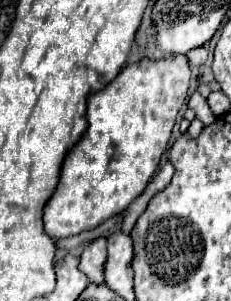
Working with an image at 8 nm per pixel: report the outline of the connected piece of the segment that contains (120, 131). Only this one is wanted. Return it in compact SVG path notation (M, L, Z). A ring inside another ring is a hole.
M169 55L157 61L141 59L139 63L125 65L111 83L87 97L87 131L83 133L81 141L67 151L61 165L59 185L45 203L43 223L49 237L65 239L79 235L81 231L91 231L103 221L123 213L129 203L143 193L159 165L161 155L167 149L179 107L187 97L189 75L191 69L185 55Z

